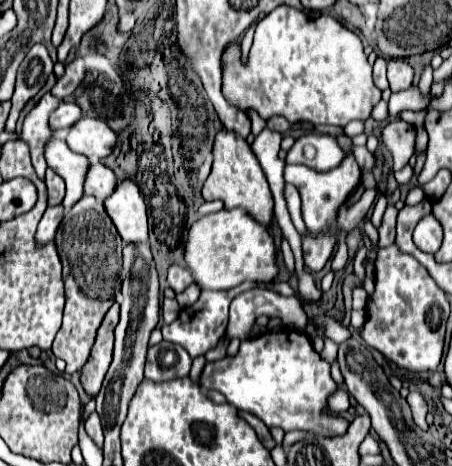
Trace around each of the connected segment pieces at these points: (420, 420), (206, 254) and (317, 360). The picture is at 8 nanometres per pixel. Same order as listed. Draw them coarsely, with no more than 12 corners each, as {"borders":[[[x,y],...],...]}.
{"borders":[[[420,392],[408,394],[414,422],[428,430],[428,406]],[[244,208],[188,230],[184,258],[202,290],[280,272],[268,226]],[[268,330],[206,364],[218,390],[268,428],[344,434],[338,390],[304,332]]]}

